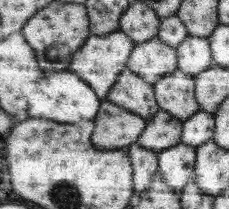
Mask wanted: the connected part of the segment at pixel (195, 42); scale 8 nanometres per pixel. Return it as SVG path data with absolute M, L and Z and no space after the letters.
M189 36L175 51L178 53L178 69L192 77L213 65L208 38Z

